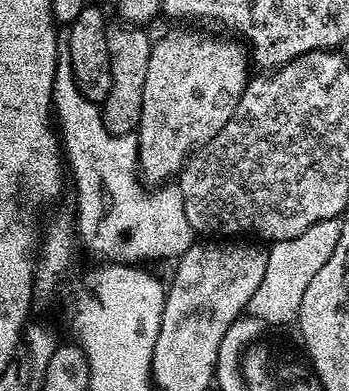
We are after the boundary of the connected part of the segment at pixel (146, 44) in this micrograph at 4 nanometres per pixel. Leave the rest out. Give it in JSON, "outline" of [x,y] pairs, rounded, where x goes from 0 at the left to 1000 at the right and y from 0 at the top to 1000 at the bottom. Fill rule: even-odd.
{"outline":[[[312,61],[304,123],[315,128],[315,243],[304,243],[292,286],[304,335],[341,350],[387,343],[407,304],[407,233],[418,233],[418,182],[430,174],[430,130],[441,113],[398,64]]]}

